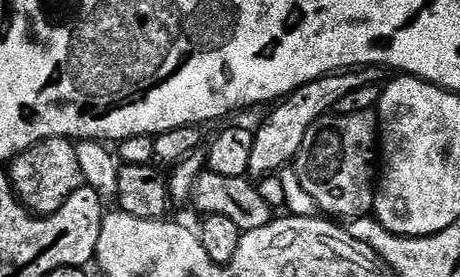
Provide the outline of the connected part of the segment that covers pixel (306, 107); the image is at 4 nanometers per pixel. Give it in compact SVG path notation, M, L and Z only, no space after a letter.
M362 67L339 73L328 73L326 77L315 79L276 102L268 110L270 113L266 115L265 122L259 127L256 126L248 176L253 179L272 177L280 174L282 169L292 166L303 147L303 139L307 131L311 131L311 123L315 123L321 117L330 116L336 110L339 99L343 99L343 95L351 95L351 91L359 87L381 85L386 77L386 70L380 67Z

